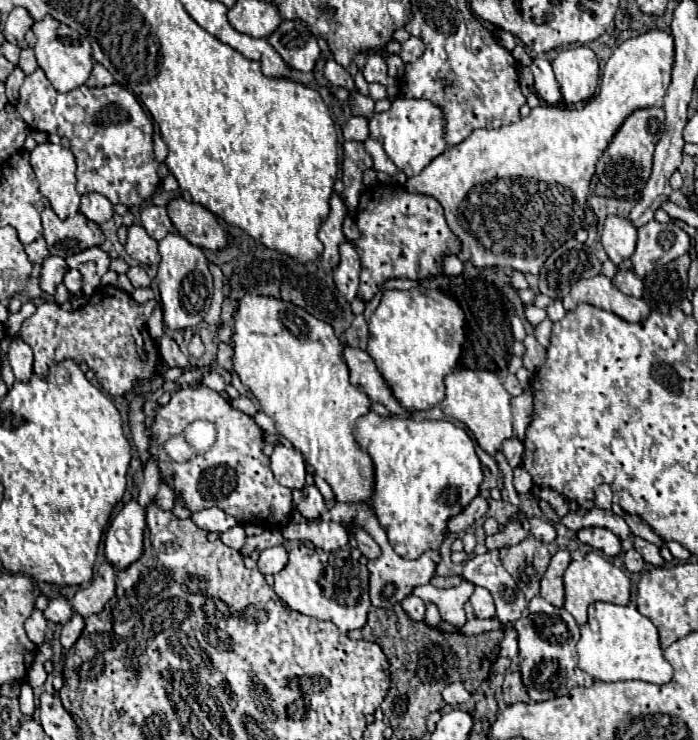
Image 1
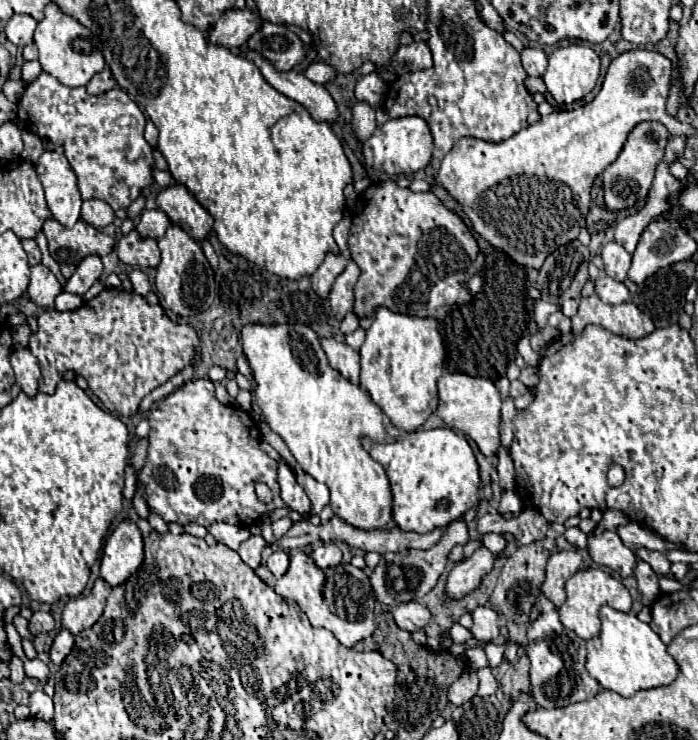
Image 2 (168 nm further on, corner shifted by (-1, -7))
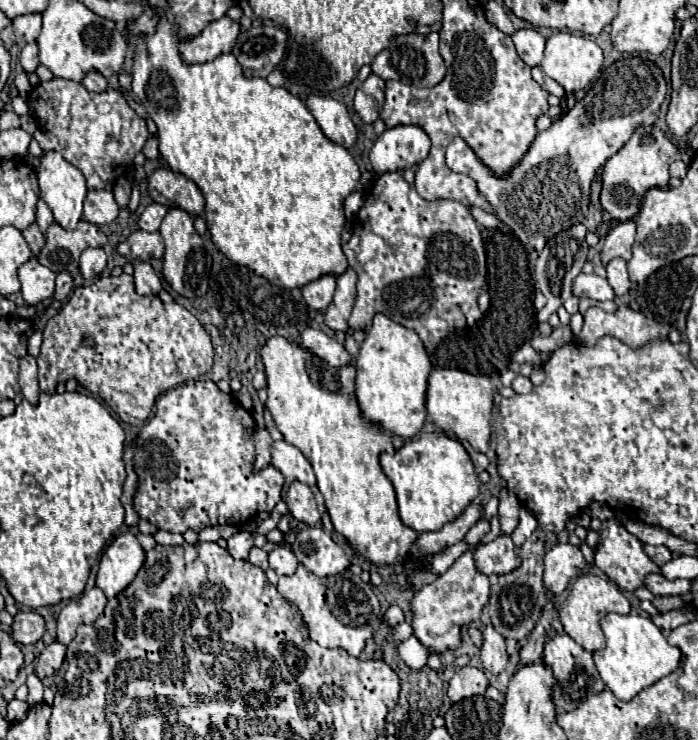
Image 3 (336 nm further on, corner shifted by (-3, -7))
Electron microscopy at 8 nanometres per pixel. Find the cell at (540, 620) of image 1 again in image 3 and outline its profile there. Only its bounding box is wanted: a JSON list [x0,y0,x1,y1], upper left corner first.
[542,632,604,712]

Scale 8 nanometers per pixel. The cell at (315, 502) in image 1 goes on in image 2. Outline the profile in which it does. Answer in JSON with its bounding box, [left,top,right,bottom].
[296,474,330,516]

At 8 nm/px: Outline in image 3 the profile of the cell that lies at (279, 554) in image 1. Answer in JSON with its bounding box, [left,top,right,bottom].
[268,546,298,576]

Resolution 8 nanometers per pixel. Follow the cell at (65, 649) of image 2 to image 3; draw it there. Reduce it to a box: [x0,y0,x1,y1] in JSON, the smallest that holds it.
[36,640,66,678]

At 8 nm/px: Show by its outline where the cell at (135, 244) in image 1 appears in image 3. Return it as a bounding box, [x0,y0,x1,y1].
[117,232,164,260]

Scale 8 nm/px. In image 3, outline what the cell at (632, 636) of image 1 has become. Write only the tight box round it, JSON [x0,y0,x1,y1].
[594,612,680,700]

